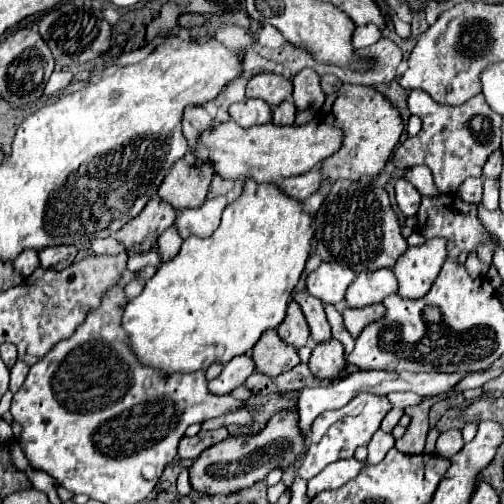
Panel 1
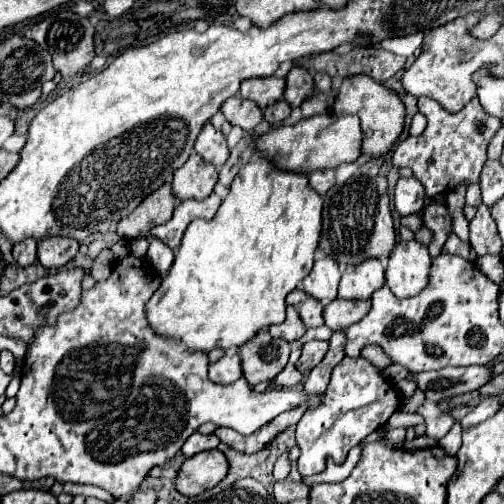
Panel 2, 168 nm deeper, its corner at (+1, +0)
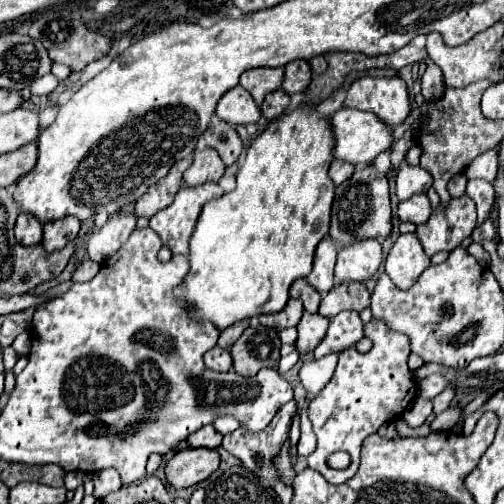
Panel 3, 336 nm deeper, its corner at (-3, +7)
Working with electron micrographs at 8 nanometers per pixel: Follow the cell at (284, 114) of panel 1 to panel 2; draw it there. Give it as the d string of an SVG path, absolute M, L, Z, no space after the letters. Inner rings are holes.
M278 100L276 104L270 104L266 110L264 110L264 120L272 126L278 126L282 124L286 118L290 116L290 104L286 100Z

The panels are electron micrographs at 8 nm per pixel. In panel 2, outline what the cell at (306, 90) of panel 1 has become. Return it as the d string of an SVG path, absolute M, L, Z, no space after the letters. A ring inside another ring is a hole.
M294 66L286 76L284 98L288 100L290 106L300 106L310 96L314 96L314 78L312 78L312 74L302 66Z

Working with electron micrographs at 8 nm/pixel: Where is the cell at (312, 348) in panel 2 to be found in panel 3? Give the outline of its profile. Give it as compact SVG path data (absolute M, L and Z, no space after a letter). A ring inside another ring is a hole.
M306 313L302 315L300 323L296 325L298 329L298 339L296 339L296 347L300 349L300 353L310 353L316 349L316 345L324 339L326 329L328 329L328 319L320 317L320 315L312 315Z

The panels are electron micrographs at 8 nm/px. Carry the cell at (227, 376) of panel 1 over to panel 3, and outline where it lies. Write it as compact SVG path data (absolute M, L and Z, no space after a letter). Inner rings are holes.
M216 345L204 353L204 365L212 371L230 371L232 369L232 357L226 349Z

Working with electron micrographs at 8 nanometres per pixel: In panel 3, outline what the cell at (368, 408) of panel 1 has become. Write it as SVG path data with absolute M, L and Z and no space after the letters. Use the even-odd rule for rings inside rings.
M370 319L366 325L364 325L364 335L368 339L372 339L372 349L368 353L358 353L354 347L348 347L340 353L340 361L338 361L338 367L334 371L334 377L328 381L328 385L322 389L322 393L310 403L310 409L308 409L308 417L312 421L312 427L314 427L314 433L318 437L318 447L316 451L308 457L308 467L312 467L314 471L322 473L322 477L332 483L332 485L342 485L346 483L348 479L352 479L358 471L358 465L360 465L360 445L362 441L376 433L380 425L384 423L392 423L396 419L402 417L402 413L408 409L408 405L416 399L416 381L408 369L408 355L410 355L410 339L408 335L404 333L396 333L394 329L390 329L388 323L380 321L380 319ZM336 451L346 451L350 453L352 457L352 463L348 469L344 471L336 471L336 469L330 469L326 465L326 457L336 453Z

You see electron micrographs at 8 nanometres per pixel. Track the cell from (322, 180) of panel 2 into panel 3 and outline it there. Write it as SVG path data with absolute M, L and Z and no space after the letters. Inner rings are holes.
M334 159L332 165L330 165L330 177L336 185L344 183L346 179L350 179L354 173L354 165L352 163L346 163L346 161L340 161L340 159Z

